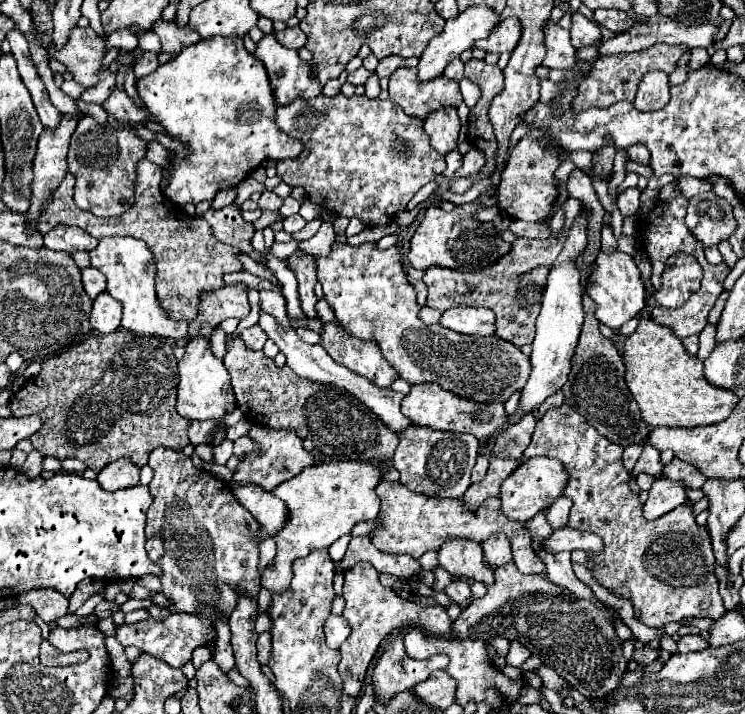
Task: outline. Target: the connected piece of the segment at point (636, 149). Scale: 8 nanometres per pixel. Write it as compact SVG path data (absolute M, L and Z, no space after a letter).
M644 144L630 146L628 148L628 156L630 156L630 160L634 160L634 162L638 162L642 166L648 166L650 164L650 152L648 152L648 148Z

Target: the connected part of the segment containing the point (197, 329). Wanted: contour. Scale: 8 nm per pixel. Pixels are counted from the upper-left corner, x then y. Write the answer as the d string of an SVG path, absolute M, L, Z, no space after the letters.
M244 282L222 286L214 292L202 296L202 308L198 310L196 320L188 322L188 334L210 338L212 330L226 318L244 318L250 312L250 302Z

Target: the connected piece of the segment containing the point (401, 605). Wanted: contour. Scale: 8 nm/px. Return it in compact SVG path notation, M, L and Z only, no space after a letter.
M358 564L350 570L346 570L344 574L344 600L346 600L346 608L344 608L344 618L352 628L352 634L346 638L346 642L340 646L342 652L342 660L338 664L338 672L344 680L344 692L350 696L358 696L364 676L366 676L366 668L372 660L372 656L376 654L380 642L392 634L392 630L402 628L404 624L410 626L420 626L422 630L426 630L428 634L434 636L446 636L452 628L452 620L448 618L446 610L436 604L436 606L420 606L416 602L408 602L402 600L392 588L384 588L378 580L378 572L374 570L372 564Z

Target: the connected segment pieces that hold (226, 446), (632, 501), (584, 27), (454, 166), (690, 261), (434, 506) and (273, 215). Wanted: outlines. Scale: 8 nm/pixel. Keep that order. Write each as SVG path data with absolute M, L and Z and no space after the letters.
M222 440L222 444L214 446L212 448L212 454L214 454L214 462L216 464L226 464L226 460L232 456L232 440Z
M568 404L548 410L538 420L532 444L523 455L526 458L558 458L566 464L570 482L564 496L574 502L568 526L590 530L604 540L604 552L590 554L596 562L592 574L608 590L628 586L634 608L642 612L640 622L662 628L682 618L718 620L724 616L726 608L718 594L710 534L704 526L696 524L692 504L680 504L674 512L654 522L644 520L638 494L628 486L630 474L622 466L622 448L600 436L576 410Z
M574 12L574 16L572 16L570 36L572 36L574 48L592 46L592 44L600 44L602 42L600 26L594 24L594 20L588 20L586 16L582 16L580 12Z
M458 148L446 154L446 162L448 162L448 168L444 170L442 175L446 176L446 178L450 178L450 176L452 176L452 174L454 174L454 172L460 168L460 164L462 164L462 156L460 156Z
M674 254L666 262L666 270L662 274L662 290L656 292L656 304L664 308L682 306L702 282L702 268L694 260L694 256Z
M380 482L376 486L376 494L382 500L380 520L382 526L374 530L372 542L378 550L390 554L410 554L412 558L420 558L428 550L438 550L448 538L466 538L474 542L484 542L492 534L502 532L510 540L514 552L514 564L522 574L541 574L545 572L542 560L530 548L528 530L506 516L502 516L498 508L498 498L490 498L480 504L474 512L470 512L462 500L442 500L442 498L426 498L402 486L400 482Z
M263 210L260 218L253 223L254 229L255 231L263 230L266 226L272 225L277 220L283 221L278 216L278 211Z

